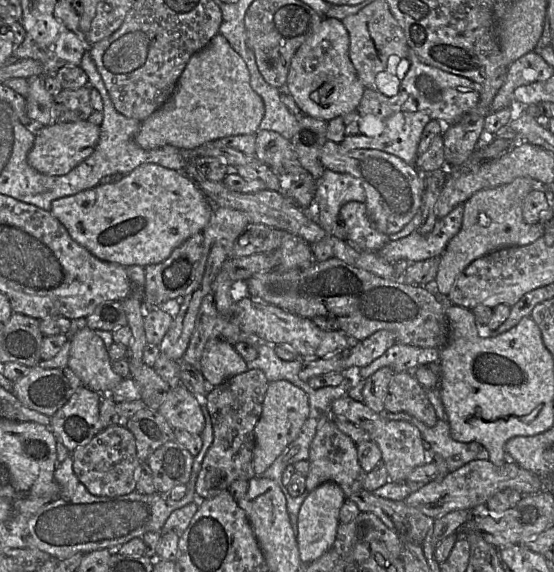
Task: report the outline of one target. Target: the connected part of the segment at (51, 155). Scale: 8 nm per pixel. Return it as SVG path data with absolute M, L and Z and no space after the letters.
M89 120L68 123L52 123L36 130L35 141L28 153L29 165L40 173L62 176L92 154L100 136L100 125Z

